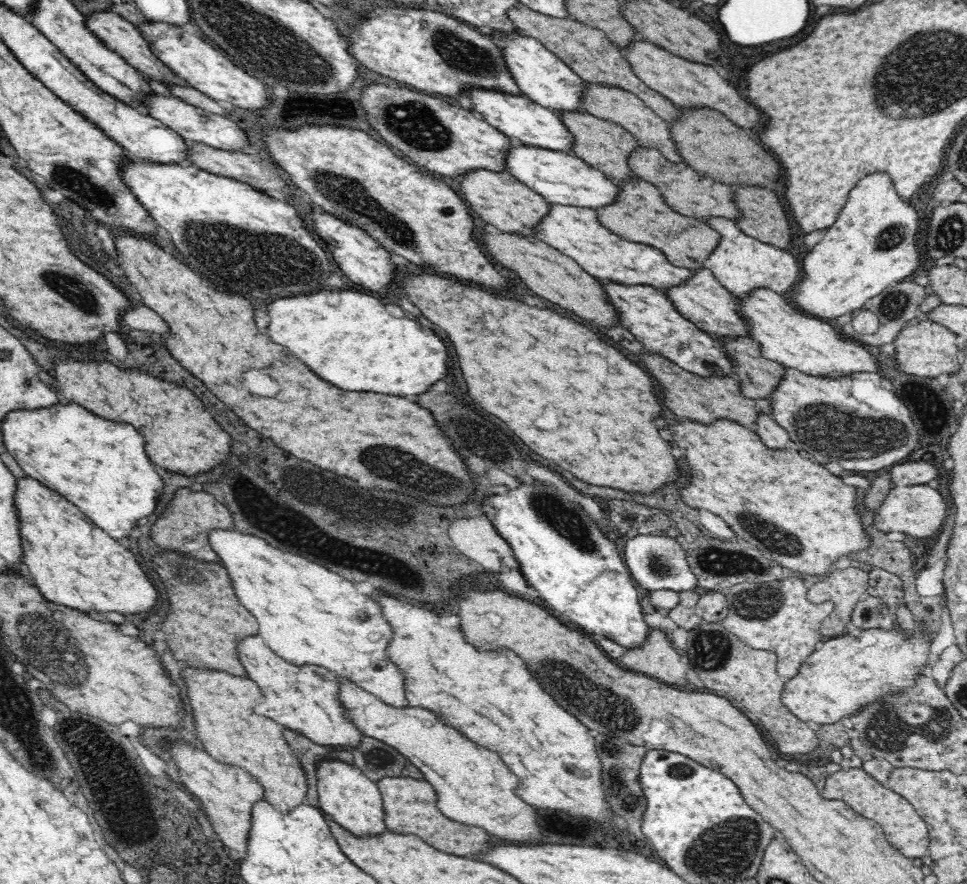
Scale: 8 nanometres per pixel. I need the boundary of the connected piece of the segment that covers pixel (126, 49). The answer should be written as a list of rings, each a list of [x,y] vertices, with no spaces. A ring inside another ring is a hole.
[[[94,11],[91,15],[86,15],[85,25],[87,29],[90,30],[91,34],[97,36],[112,52],[119,54],[130,66],[134,67],[140,73],[144,74],[150,79],[160,81],[166,85],[182,85],[188,87],[188,84],[185,80],[176,76],[174,72],[170,70],[163,62],[158,60],[157,56],[154,56],[154,53],[149,47],[149,42],[142,36],[142,33],[139,31],[139,28],[134,26],[131,22],[128,22],[126,19],[123,19],[120,15],[112,12],[106,11]]]

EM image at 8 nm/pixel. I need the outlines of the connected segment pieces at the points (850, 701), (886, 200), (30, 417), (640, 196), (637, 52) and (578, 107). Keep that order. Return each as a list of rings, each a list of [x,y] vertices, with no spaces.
[[[900,627],[892,628],[890,631],[880,628],[868,629],[858,642],[854,642],[850,635],[824,639],[816,648],[816,652],[804,660],[798,674],[787,679],[782,690],[782,704],[804,723],[816,722],[823,725],[834,724],[846,716],[854,716],[858,710],[862,710],[868,704],[874,704],[876,700],[884,698],[884,695],[902,694],[904,690],[914,686],[918,676],[924,676],[922,671],[928,662],[931,641],[917,629],[910,638],[906,638],[901,631]]]
[[[885,172],[870,174],[862,178],[850,192],[846,206],[836,222],[802,260],[801,279],[787,299],[809,316],[818,319],[834,319],[862,310],[865,302],[885,291],[886,287],[898,283],[911,274],[920,272],[920,252],[916,234],[920,230],[920,216],[911,202],[902,201],[894,188],[892,179]]]
[[[69,401],[67,404],[60,402],[48,408],[38,408],[38,410],[14,410],[14,412],[8,412],[6,420],[2,422],[2,440],[3,446],[8,451],[10,456],[14,457],[14,460],[21,466],[27,476],[39,480],[54,492],[58,492],[60,495],[66,497],[70,502],[74,503],[96,526],[99,526],[104,532],[108,533],[114,539],[122,539],[129,537],[128,534],[132,528],[136,527],[136,521],[140,518],[146,518],[150,514],[154,514],[156,510],[156,502],[160,495],[164,493],[164,482],[162,477],[158,475],[153,469],[150,463],[149,456],[144,452],[145,440],[139,432],[136,432],[130,424],[124,424],[124,422],[112,422],[112,420],[104,420],[102,416],[96,416],[92,414],[90,409],[86,410],[82,405]]]
[[[638,176],[628,177],[616,183],[620,190],[616,202],[595,210],[600,225],[621,236],[624,240],[657,248],[664,252],[668,261],[680,268],[695,270],[703,266],[704,260],[707,260],[718,246],[721,237],[719,232],[716,232],[702,219],[678,214],[664,203],[664,197],[657,186]]]
[[[642,38],[630,41],[627,47],[621,48],[623,56],[631,66],[634,74],[652,90],[669,98],[681,108],[708,107],[726,115],[739,127],[754,128],[762,124],[758,110],[744,102],[744,98],[716,72],[716,68],[700,62],[686,60],[666,49]]]
[[[497,31],[494,34],[496,40],[504,40],[502,51],[505,65],[524,95],[553,111],[584,111],[581,96],[585,91],[586,81],[562,62],[554,52],[550,52],[541,42],[524,35],[521,31]]]

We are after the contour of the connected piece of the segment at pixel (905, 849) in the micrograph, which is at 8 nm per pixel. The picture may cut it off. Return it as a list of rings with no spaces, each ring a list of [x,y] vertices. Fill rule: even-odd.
[[[846,765],[829,774],[820,793],[828,800],[846,801],[857,814],[876,821],[882,827],[888,842],[909,859],[922,858],[929,854],[929,830],[926,821],[916,813],[910,801],[878,782],[864,769]]]

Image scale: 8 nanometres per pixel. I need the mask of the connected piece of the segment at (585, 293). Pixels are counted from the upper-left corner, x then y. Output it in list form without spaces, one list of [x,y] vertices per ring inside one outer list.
[[[487,227],[482,230],[482,242],[488,255],[498,264],[516,272],[524,284],[538,296],[572,310],[584,320],[604,327],[620,326],[617,310],[609,303],[604,287],[597,278],[586,272],[576,261],[561,254],[559,250],[538,240],[534,235],[502,232]]]

